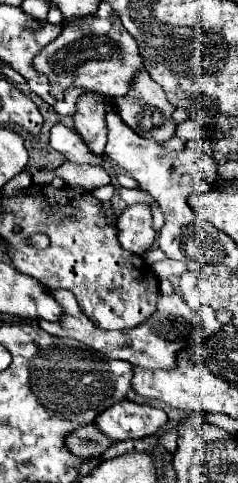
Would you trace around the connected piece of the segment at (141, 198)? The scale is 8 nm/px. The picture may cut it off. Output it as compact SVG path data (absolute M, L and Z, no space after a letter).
M117 188L117 192L119 192L119 196L121 196L127 204L137 204L137 202L143 202L143 204L147 204L147 206L151 206L151 204L153 204L153 198L151 198L147 192L143 192L143 190Z

